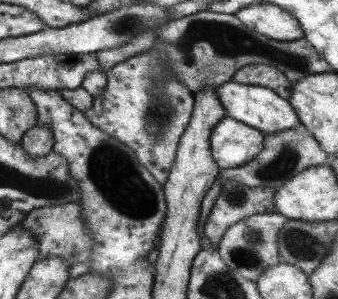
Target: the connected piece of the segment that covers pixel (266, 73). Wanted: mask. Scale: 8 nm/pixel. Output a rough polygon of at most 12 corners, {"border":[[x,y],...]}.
{"border":[[268,64],[239,68],[230,78],[239,84],[270,88],[288,100],[292,82]]}

